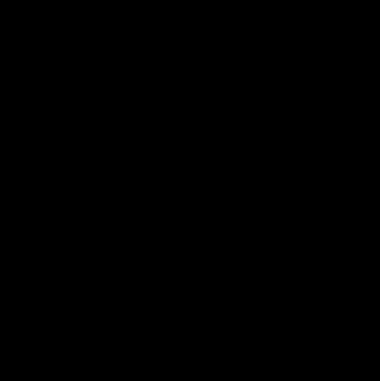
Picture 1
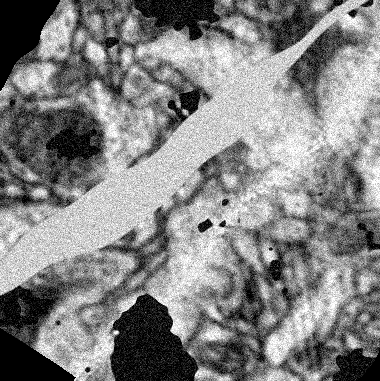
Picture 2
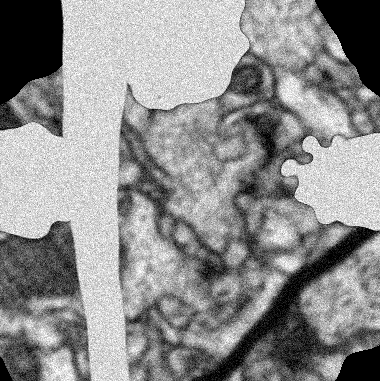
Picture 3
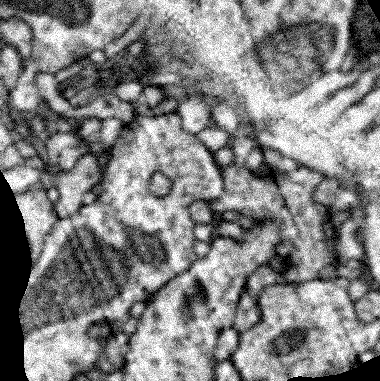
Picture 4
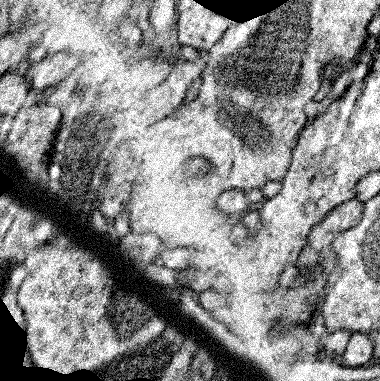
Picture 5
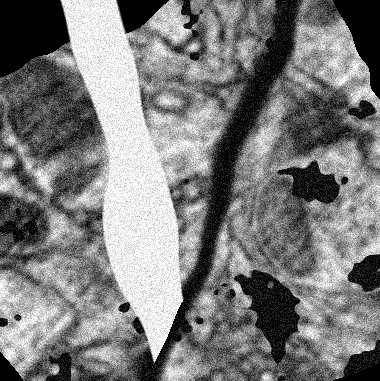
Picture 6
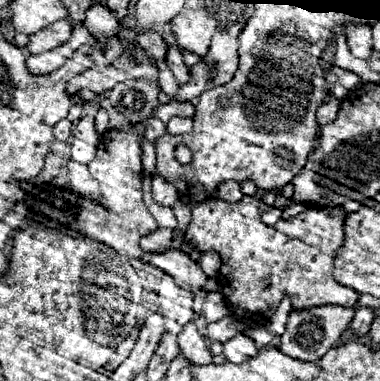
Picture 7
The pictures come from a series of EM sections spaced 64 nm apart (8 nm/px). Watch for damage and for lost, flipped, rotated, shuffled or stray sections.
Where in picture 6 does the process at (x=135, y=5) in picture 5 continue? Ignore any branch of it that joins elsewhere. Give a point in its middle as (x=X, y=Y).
(x=230, y=12)

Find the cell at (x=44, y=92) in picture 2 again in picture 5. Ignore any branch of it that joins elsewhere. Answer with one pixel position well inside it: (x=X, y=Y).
(x=167, y=98)

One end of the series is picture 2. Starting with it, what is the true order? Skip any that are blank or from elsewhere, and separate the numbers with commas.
2, 3, 7, 6, 4, 5

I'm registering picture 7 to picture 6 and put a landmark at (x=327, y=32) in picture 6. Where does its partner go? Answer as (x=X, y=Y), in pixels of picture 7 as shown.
(x=20, y=127)

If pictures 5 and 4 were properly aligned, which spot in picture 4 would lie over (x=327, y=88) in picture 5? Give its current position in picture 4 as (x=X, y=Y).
(x=122, y=325)

